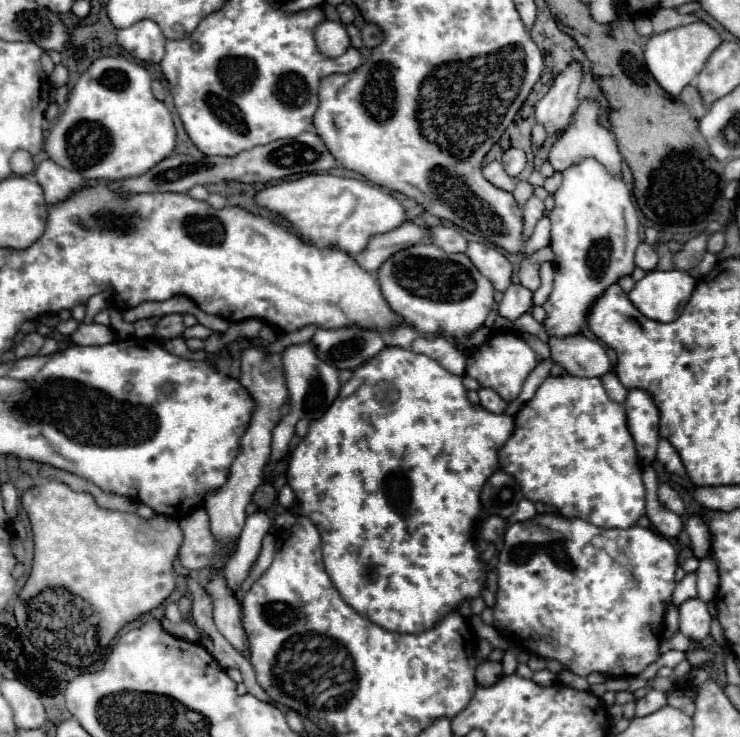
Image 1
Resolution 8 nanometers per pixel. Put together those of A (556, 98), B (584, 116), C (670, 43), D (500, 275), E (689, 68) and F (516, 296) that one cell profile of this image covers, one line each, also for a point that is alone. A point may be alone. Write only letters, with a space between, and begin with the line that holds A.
A
B
C E
D
F

